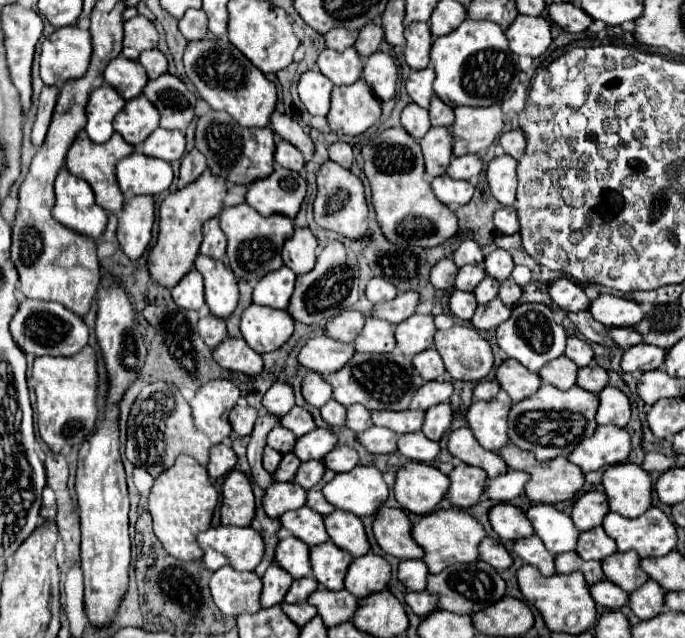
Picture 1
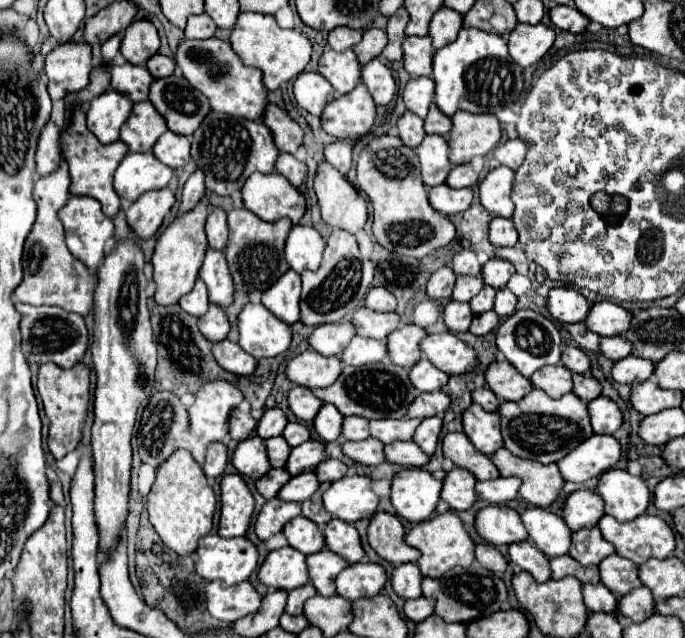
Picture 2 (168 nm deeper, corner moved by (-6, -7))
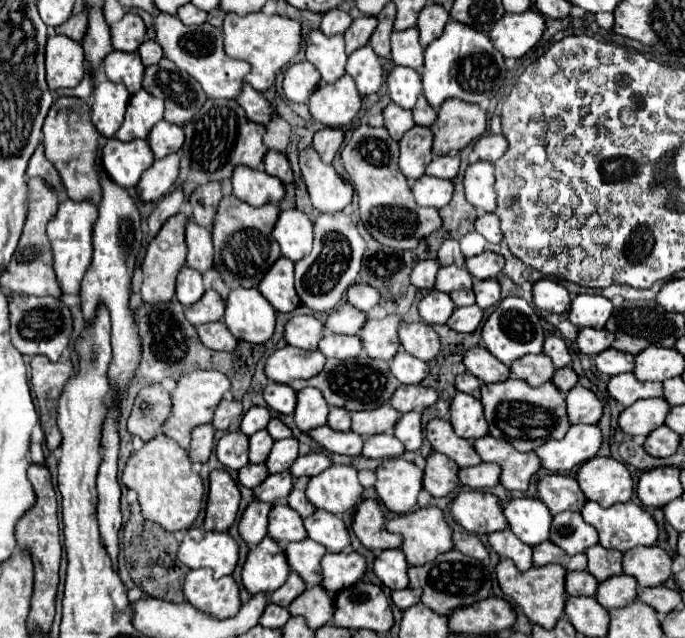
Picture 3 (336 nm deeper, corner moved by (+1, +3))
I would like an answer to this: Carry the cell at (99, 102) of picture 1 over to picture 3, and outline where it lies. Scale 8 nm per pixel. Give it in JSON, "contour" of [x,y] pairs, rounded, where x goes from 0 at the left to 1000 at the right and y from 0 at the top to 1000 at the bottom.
{"contour":[[[146,125],[146,132],[140,132],[134,160],[134,191],[152,216],[164,216],[175,201],[187,157],[190,144],[184,144],[178,132],[166,132],[158,125]]]}

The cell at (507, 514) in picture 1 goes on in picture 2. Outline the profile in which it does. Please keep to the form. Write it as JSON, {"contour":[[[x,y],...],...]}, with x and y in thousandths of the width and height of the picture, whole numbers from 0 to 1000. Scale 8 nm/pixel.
{"contour":[[[711,793],[699,799],[693,809],[693,828],[702,843],[723,856],[769,846],[761,809],[743,793]]]}

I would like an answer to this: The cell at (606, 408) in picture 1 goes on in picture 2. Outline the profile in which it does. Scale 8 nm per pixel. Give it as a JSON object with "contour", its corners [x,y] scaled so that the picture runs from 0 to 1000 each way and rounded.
{"contour":[[[874,621],[860,630],[860,652],[869,680],[898,680],[909,665],[909,649],[904,636],[883,621]]]}

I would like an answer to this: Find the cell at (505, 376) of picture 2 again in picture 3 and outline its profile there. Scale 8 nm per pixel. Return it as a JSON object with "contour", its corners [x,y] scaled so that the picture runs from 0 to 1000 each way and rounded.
{"contour":[[[689,542],[680,549],[677,574],[704,599],[733,599],[745,589],[745,577],[715,558],[715,552],[704,542]]]}

